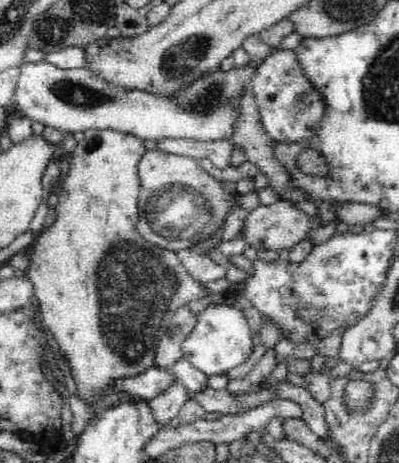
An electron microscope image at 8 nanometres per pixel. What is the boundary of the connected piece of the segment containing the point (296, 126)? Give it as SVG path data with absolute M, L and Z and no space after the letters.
M281 49L260 61L251 79L266 135L273 142L297 142L312 137L325 114L321 93L308 81L295 49Z

